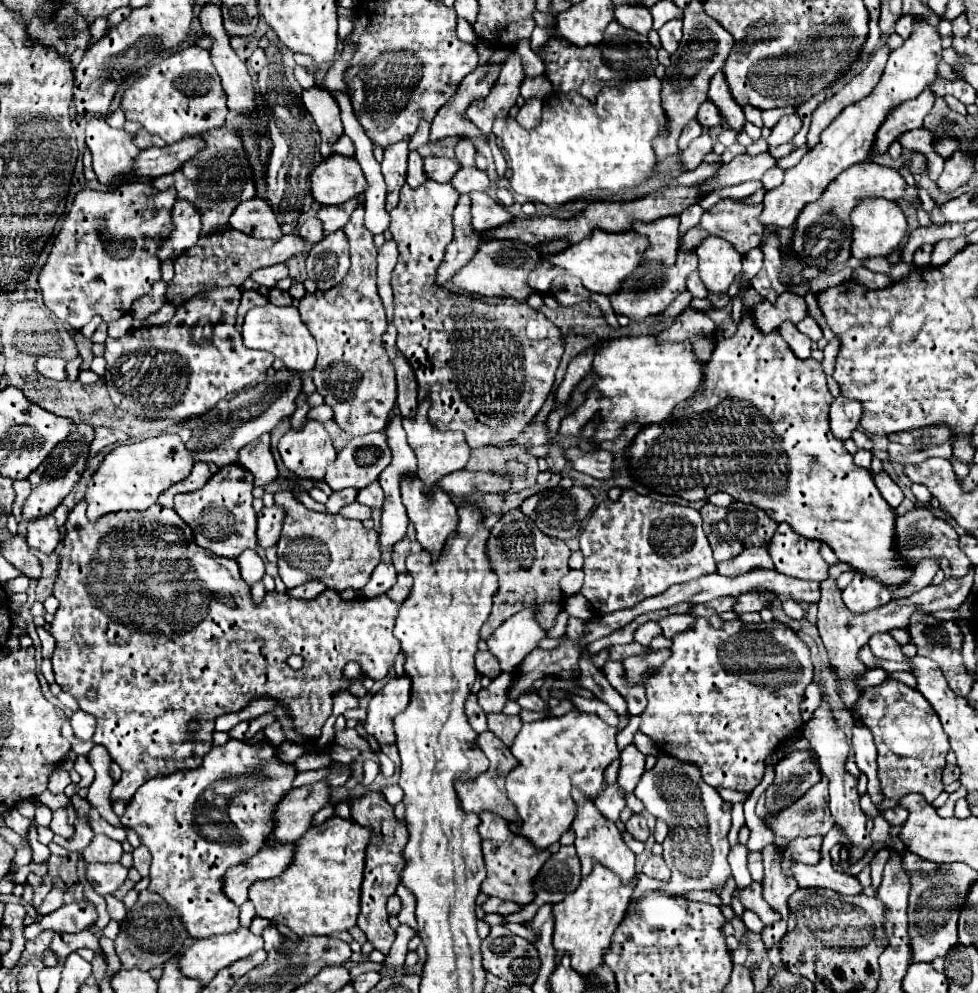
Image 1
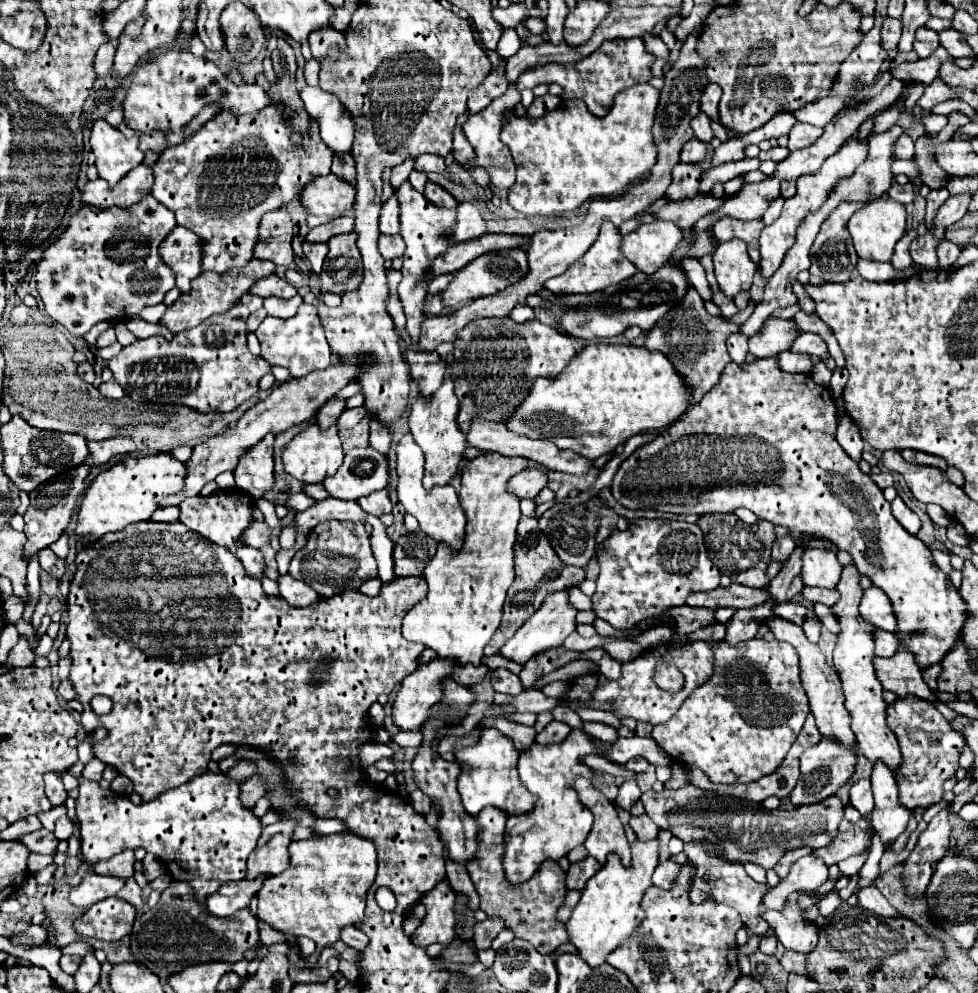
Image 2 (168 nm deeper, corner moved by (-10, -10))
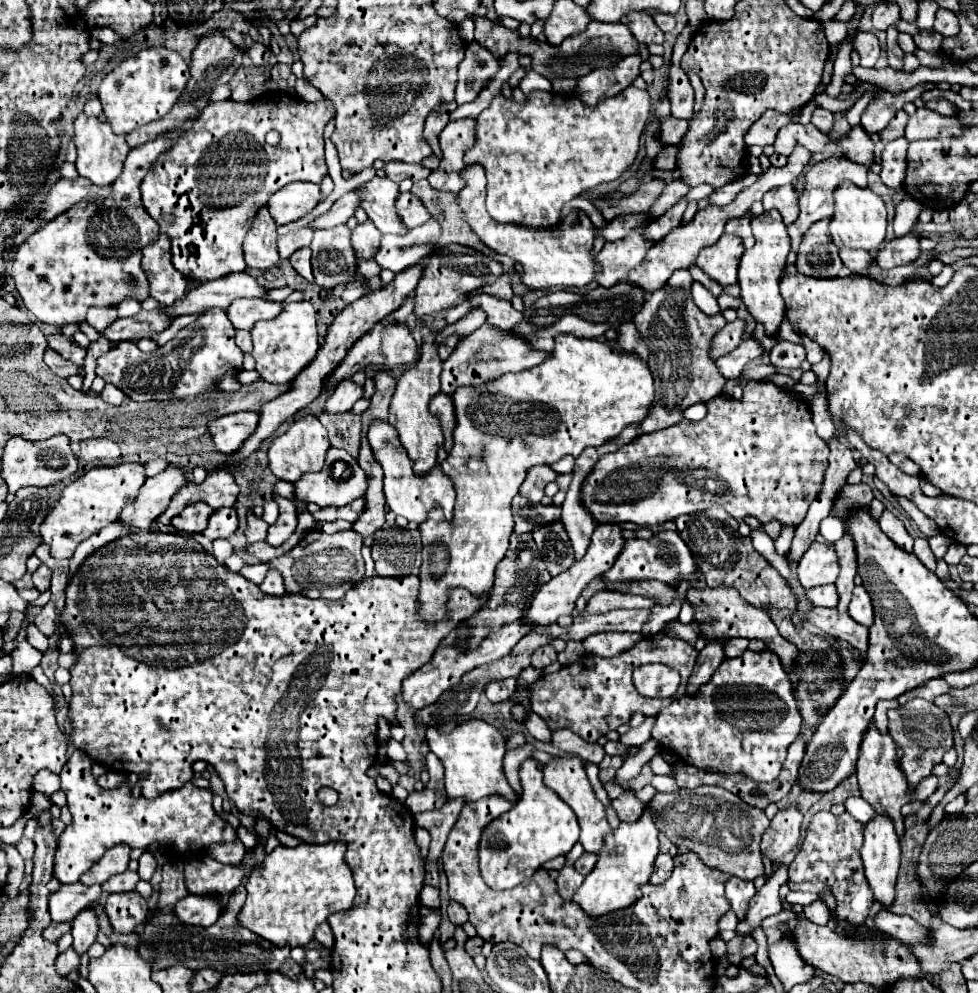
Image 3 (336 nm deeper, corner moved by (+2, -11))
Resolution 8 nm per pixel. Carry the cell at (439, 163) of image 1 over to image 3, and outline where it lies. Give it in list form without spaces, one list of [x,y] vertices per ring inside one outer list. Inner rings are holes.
[[[401,193],[397,197],[397,201],[395,201],[395,209],[397,209],[397,215],[399,215],[401,223],[407,229],[413,229],[417,225],[423,225],[425,221],[431,219],[431,215],[425,209],[425,205],[413,193]]]

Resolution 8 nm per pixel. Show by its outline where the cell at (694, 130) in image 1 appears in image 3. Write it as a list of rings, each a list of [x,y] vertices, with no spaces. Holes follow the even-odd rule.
[[[665,145],[655,157],[653,157],[653,167],[655,169],[675,169],[675,155],[677,155],[677,147],[673,145]]]

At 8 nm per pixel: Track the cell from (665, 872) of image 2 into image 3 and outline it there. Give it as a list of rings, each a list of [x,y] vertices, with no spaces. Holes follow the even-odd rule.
[[[659,853],[657,861],[655,861],[655,871],[653,871],[649,881],[655,883],[655,885],[663,883],[665,879],[669,879],[671,871],[673,871],[673,857],[669,853]]]

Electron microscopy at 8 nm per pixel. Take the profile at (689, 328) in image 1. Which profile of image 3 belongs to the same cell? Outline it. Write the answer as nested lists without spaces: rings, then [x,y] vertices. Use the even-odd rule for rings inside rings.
[[[687,269],[675,271],[661,291],[645,297],[641,311],[633,319],[649,345],[649,371],[655,381],[655,397],[647,417],[639,425],[641,433],[673,427],[683,419],[683,411],[687,407],[697,401],[707,403],[723,393],[725,379],[717,375],[715,361],[709,359],[707,351],[713,335],[725,327],[725,319],[721,315],[703,315],[691,299],[691,285],[693,277]]]

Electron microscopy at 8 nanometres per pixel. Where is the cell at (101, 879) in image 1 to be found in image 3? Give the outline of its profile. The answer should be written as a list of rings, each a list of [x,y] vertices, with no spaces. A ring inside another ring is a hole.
[[[83,883],[61,885],[59,891],[49,895],[51,919],[55,923],[73,921],[83,907],[99,899],[101,899],[101,885],[83,885]]]

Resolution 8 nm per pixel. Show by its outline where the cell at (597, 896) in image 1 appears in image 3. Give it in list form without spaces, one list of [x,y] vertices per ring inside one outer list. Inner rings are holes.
[[[645,807],[643,815],[633,823],[621,821],[621,825],[609,833],[609,839],[605,839],[595,869],[585,877],[573,901],[577,901],[589,915],[603,915],[633,905],[641,897],[641,885],[645,885],[653,873],[655,857],[659,855],[657,835],[655,811],[651,807]]]

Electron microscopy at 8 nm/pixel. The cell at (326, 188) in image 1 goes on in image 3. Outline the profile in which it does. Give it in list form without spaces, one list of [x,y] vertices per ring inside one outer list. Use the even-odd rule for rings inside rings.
[[[289,183],[273,193],[267,201],[269,215],[277,225],[293,223],[305,217],[321,199],[319,185],[315,183]]]

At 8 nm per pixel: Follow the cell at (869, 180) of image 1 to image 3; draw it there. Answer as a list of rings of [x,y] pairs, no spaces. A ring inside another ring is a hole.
[[[817,221],[803,233],[797,253],[797,271],[811,277],[837,277],[843,269],[837,245],[829,239],[829,221]]]

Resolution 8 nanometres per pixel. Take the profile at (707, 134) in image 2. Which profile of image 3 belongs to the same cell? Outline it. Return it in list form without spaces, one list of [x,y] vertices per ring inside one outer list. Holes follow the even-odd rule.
[[[665,117],[659,121],[659,135],[657,137],[663,145],[677,145],[677,143],[681,143],[687,127],[689,127],[689,123],[685,119]]]

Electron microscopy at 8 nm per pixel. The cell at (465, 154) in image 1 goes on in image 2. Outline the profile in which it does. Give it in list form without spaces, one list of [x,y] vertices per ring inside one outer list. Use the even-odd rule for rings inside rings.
[[[455,130],[455,140],[453,140],[453,156],[457,162],[471,162],[475,156],[473,156],[473,148],[469,146],[465,134],[461,130]]]

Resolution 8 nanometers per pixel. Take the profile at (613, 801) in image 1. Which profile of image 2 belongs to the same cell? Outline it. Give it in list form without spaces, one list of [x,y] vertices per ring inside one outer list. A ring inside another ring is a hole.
[[[625,780],[621,786],[619,786],[619,794],[615,798],[615,804],[621,806],[623,810],[629,810],[641,796],[641,790],[637,786],[635,780]]]

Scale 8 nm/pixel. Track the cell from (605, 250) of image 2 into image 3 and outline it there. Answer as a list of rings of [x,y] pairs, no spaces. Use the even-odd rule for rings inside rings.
[[[467,167],[461,177],[467,185],[455,195],[455,201],[461,207],[463,219],[477,233],[483,245],[487,245],[495,253],[515,259],[521,265],[521,281],[529,289],[585,287],[595,279],[595,273],[599,271],[591,255],[595,227],[587,217],[577,225],[565,225],[563,221],[563,225],[553,231],[531,231],[517,225],[501,225],[491,219],[485,209],[485,171],[481,171],[481,167]]]

